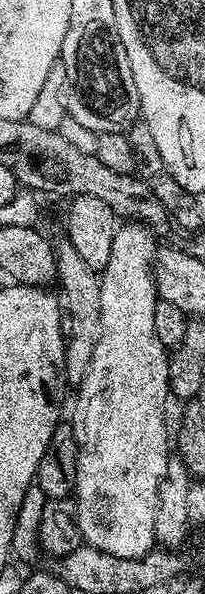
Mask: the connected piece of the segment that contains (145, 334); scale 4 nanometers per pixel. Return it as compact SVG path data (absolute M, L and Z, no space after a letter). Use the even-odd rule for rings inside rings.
M126 221L115 230L112 237L112 249L108 257L108 265L100 272L101 283L100 293L100 325L102 332L99 340L96 341L95 353L88 367L86 381L86 391L76 391L76 402L74 405L74 436L78 446L78 456L76 457L76 481L72 498L74 500L74 510L78 516L82 542L87 547L95 547L98 551L108 553L112 557L121 559L141 559L148 552L155 550L156 540L154 538L154 509L158 500L158 482L164 478L168 470L168 458L166 454L172 451L172 447L166 444L166 415L162 410L166 407L166 397L171 394L169 381L169 365L171 356L168 348L160 343L160 338L156 337L155 314L156 305L159 301L158 288L154 286L154 272L152 264L154 262L154 252L156 250L155 232L147 227L145 223L137 221Z

